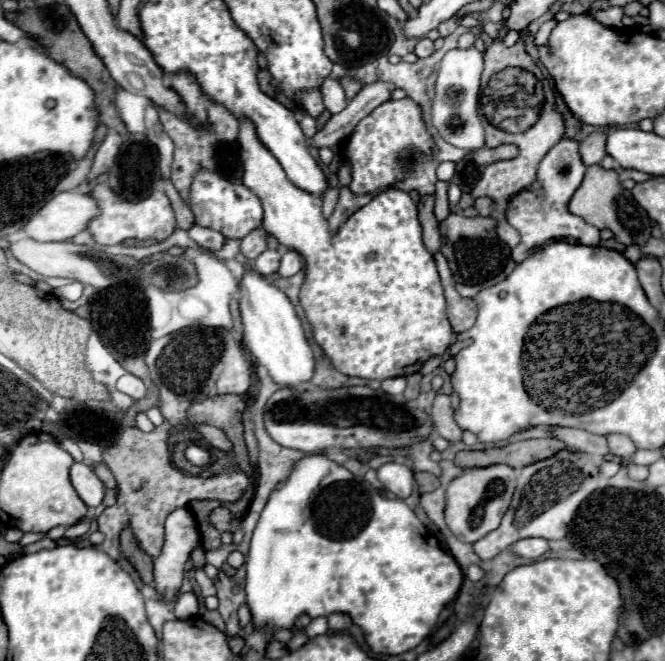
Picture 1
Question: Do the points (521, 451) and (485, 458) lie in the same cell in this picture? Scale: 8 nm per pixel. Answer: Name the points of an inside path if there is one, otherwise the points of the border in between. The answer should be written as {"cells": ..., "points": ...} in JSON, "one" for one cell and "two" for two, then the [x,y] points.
{"cells":"one","points":[[504,459]]}

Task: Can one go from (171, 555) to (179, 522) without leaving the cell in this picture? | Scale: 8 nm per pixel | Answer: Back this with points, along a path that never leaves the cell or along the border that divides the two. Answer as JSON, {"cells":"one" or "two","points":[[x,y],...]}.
{"cells":"one","points":[[176,539]]}

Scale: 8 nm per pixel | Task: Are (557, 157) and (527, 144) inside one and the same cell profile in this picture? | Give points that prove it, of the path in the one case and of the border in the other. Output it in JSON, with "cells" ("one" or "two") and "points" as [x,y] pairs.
{"cells":"two","points":[[508,223],[505,215],[508,202],[520,190],[529,186],[533,179],[536,179],[537,167],[540,165],[542,158],[564,137]]}

